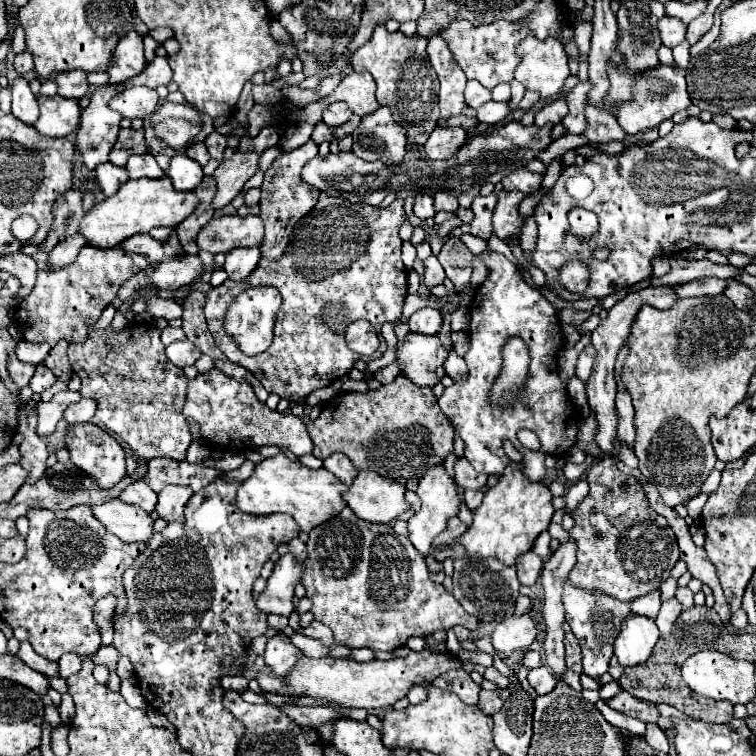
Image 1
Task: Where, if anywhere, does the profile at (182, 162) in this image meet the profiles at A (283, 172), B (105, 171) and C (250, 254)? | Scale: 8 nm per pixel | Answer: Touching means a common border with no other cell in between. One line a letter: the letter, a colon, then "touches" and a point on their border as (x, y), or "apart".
A: apart
B: apart
C: apart

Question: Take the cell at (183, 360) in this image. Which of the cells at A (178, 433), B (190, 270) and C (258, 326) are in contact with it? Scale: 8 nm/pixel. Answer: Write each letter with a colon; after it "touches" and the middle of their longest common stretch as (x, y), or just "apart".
A: touches (169, 359)
B: apart
C: apart

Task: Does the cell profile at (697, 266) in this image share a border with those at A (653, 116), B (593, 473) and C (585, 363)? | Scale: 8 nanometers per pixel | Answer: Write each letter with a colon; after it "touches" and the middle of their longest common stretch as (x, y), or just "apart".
A: apart
B: touches (662, 284)
C: apart

